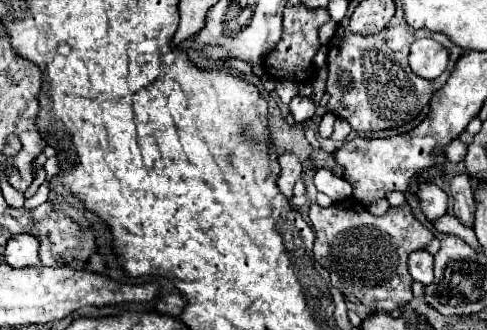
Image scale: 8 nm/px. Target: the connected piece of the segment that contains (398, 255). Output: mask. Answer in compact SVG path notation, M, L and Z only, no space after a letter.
M357 199L335 201L329 207L313 203L307 211L315 227L315 259L331 275L331 285L337 287L347 301L363 303L373 311L391 313L413 299L411 277L407 271L409 253L423 249L433 233L421 225L407 203L389 207L385 215L371 215Z

